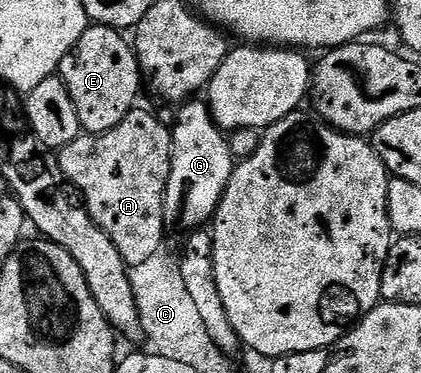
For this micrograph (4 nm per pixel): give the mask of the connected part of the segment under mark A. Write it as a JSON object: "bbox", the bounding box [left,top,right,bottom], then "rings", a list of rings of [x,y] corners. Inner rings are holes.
{"bbox":[57,107,173,265],"rings":[[[134,107],[131,112],[111,131],[106,133],[86,133],[75,138],[67,147],[57,153],[61,170],[66,182],[73,185],[85,196],[84,208],[88,209],[91,219],[119,247],[126,265],[144,263],[159,251],[165,241],[165,197],[169,188],[171,163],[173,162],[173,135],[170,126],[164,125],[153,113],[142,107]]]}

